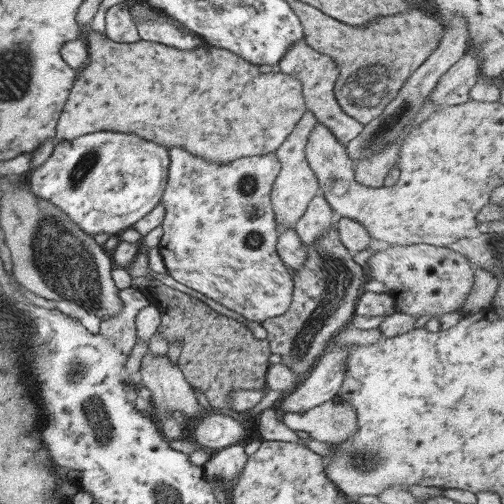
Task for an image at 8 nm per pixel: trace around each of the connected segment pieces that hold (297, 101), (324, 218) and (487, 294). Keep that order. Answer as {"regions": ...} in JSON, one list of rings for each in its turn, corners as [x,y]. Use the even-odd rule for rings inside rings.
{"regions":[[[[95,32],[88,33],[86,43],[91,56],[84,67],[79,70],[78,76],[67,98],[66,105],[59,116],[55,136],[57,144],[64,142],[66,139],[74,140],[79,136],[100,130],[116,130],[152,140],[154,143],[158,143],[167,149],[173,146],[186,148],[186,152],[194,152],[194,156],[202,156],[204,160],[210,160],[216,164],[228,164],[242,157],[258,156],[275,152],[286,140],[286,137],[294,130],[294,127],[308,109],[305,105],[305,97],[303,96],[300,78],[282,72],[278,74],[274,74],[273,72],[260,73],[258,65],[243,60],[225,48],[216,48],[210,44],[204,44],[194,50],[182,50],[181,48],[174,48],[172,46],[166,46],[165,44],[158,44],[142,39],[134,43],[117,43],[108,35]]],[[[318,194],[308,204],[308,208],[294,226],[301,241],[305,246],[317,243],[328,231],[334,227],[336,217],[325,200],[324,195]]],[[[485,268],[475,269],[473,287],[460,310],[463,314],[476,313],[491,304],[497,289],[497,278]]]]}

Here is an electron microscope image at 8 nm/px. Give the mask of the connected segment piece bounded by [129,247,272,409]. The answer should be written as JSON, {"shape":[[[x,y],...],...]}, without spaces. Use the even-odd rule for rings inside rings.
{"shape":[[[146,247],[137,251],[129,268],[129,275],[132,279],[149,278],[148,284],[138,290],[159,308],[161,323],[157,331],[169,343],[181,340],[182,350],[178,364],[184,378],[192,388],[197,388],[206,395],[212,407],[230,408],[229,396],[234,391],[266,388],[265,378],[270,365],[268,357],[272,354],[268,340],[256,339],[252,331],[241,322],[220,314],[190,294],[158,281],[150,274]]]}

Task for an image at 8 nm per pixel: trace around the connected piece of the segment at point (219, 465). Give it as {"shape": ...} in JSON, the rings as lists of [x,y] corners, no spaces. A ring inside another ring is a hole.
{"shape":[[[240,444],[220,449],[203,466],[205,477],[208,479],[212,477],[223,490],[233,493],[238,478],[248,462],[249,456],[244,451],[245,447]]]}

